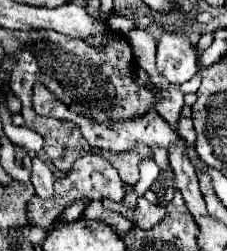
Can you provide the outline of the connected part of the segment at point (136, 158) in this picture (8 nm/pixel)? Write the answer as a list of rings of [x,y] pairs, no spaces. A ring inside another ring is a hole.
[[[137,144],[136,148],[129,152],[129,155],[124,153],[102,153],[98,151],[100,155],[104,155],[112,165],[114,169],[118,169],[122,181],[126,185],[136,185],[138,177],[140,177],[140,163],[146,159],[146,157],[152,157],[152,150],[142,144]]]

